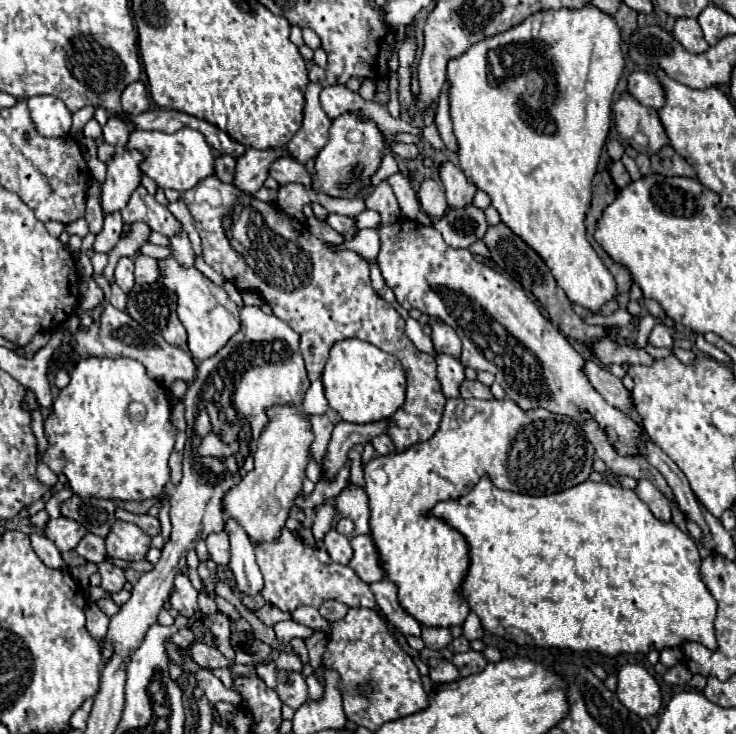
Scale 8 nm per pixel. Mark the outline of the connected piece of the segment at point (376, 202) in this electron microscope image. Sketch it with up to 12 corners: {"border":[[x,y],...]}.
{"border":[[381,182],[365,208],[381,216],[383,226],[397,222],[401,214],[393,190]]}

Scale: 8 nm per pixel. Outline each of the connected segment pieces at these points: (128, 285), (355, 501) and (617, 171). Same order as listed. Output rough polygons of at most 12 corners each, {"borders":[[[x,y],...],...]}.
{"borders":[[[121,258],[115,268],[117,286],[129,294],[135,286],[133,260]],[[349,484],[337,496],[355,534],[371,534],[367,494]],[[613,162],[611,178],[619,188],[631,184],[621,162]]]}

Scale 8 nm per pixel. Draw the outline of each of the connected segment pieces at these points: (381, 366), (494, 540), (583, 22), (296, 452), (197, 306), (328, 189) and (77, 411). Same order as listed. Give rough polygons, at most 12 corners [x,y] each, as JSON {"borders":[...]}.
{"borders":[[[341,340],[323,370],[345,422],[391,418],[405,402],[401,362]],[[633,490],[439,502],[521,646],[717,650],[693,538]],[[531,14],[447,68],[461,170],[593,314],[621,30]],[[271,408],[255,468],[227,492],[253,544],[275,540],[309,464],[311,426]],[[161,260],[193,358],[241,328],[237,304],[197,268]],[[343,114],[315,160],[315,184],[351,198],[377,172],[387,142]],[[81,358],[43,462],[77,496],[157,498],[177,428],[133,358]]]}

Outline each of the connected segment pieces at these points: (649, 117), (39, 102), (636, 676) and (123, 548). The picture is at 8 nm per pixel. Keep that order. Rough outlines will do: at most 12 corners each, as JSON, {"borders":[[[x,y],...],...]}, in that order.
{"borders":[[[629,92],[613,104],[615,128],[625,142],[635,132],[655,152],[669,142],[657,110]],[[55,96],[27,100],[47,138],[71,132],[71,110]],[[639,664],[619,670],[617,698],[651,718],[661,710],[659,684]],[[115,522],[107,556],[139,562],[151,548],[151,536],[137,524]]]}

